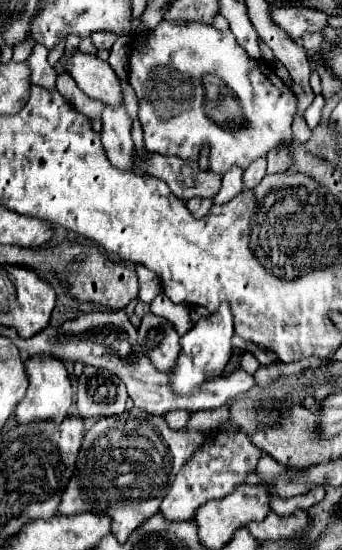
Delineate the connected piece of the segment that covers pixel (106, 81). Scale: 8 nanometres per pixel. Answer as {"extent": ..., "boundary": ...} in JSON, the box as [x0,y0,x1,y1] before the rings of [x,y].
{"extent":[57,51,123,107],"boundary":[[[75,51],[65,67],[57,67],[57,71],[67,71],[87,97],[97,99],[107,107],[119,107],[119,103],[123,103],[123,87],[119,77],[107,61],[101,61],[95,55]]]}

